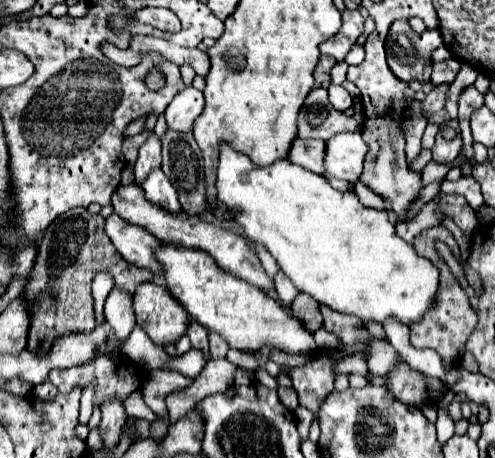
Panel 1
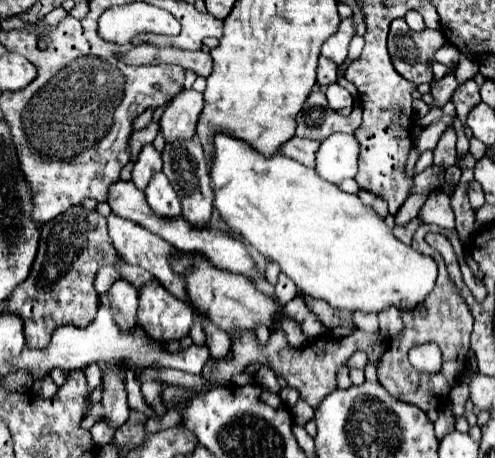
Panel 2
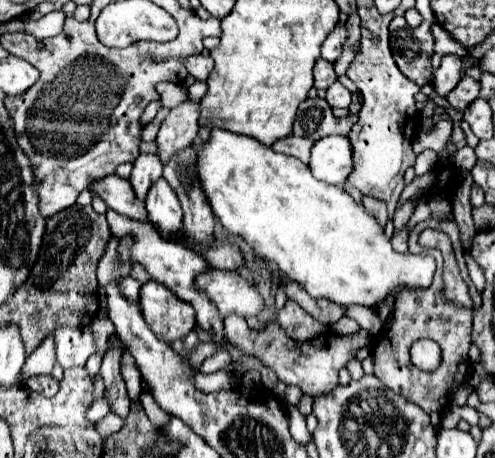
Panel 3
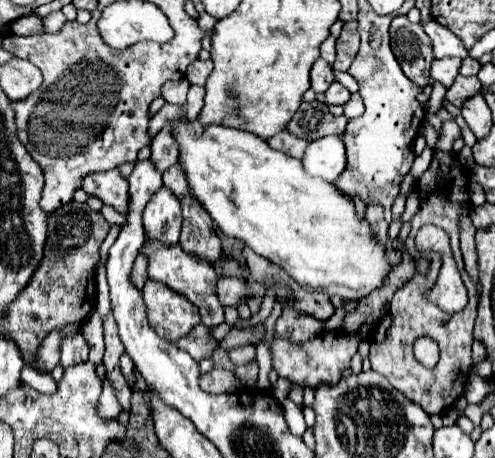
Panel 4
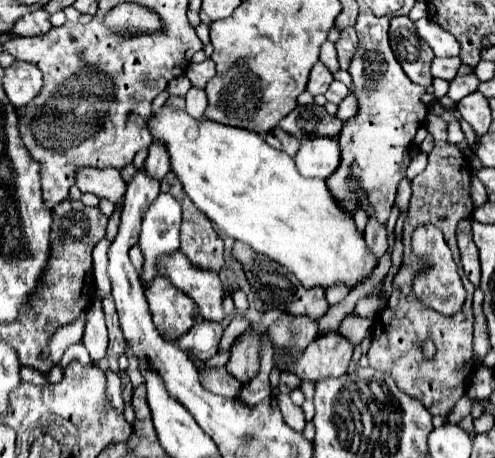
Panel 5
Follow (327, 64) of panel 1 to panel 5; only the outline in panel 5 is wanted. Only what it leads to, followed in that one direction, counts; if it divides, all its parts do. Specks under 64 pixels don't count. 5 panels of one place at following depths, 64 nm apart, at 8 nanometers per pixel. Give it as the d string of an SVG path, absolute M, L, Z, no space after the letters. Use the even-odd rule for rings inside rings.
M316 62L314 64L314 68L312 68L312 72L310 72L310 82L308 82L308 92L312 94L312 96L316 96L316 94L324 94L326 90L328 90L328 86L332 84L332 72L322 64L322 62Z

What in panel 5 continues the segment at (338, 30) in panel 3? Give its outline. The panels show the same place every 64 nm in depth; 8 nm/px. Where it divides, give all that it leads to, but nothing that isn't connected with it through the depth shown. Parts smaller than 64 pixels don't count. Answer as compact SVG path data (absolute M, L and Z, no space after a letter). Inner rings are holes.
M326 40L320 48L320 60L330 68L330 72L338 70L338 58L336 58L336 48L330 40Z

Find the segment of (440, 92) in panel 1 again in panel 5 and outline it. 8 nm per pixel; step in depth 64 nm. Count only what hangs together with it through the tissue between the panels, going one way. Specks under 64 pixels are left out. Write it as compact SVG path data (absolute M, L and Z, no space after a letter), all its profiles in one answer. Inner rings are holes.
M458 56L456 58L434 58L434 62L432 62L432 76L450 82L450 80L454 80L460 64L462 64L462 60Z

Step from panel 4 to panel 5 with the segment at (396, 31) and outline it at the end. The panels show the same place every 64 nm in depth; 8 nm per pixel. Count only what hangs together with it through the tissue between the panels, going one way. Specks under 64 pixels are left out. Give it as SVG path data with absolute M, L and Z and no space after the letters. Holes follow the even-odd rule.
M394 16L390 22L390 46L396 60L404 68L406 76L420 84L430 86L432 74L430 64L434 60L432 48L418 36L414 22L408 16Z

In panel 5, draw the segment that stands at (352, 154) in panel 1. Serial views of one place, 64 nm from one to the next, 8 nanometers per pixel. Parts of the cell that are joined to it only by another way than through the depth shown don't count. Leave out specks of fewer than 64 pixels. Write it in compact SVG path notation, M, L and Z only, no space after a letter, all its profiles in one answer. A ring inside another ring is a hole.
M336 138L304 140L294 160L302 176L314 176L326 180L340 166L338 140Z

